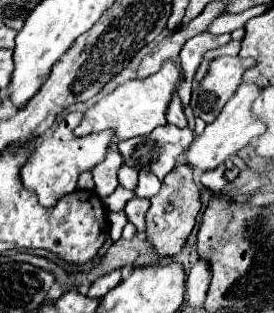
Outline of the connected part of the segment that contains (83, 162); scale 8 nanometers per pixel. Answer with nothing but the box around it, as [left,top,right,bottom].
[19,112,113,208]

